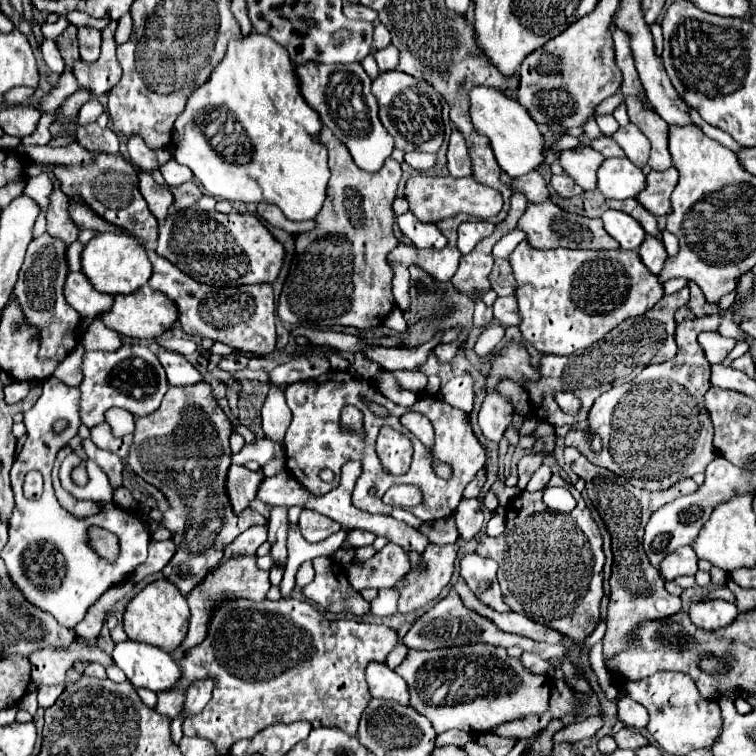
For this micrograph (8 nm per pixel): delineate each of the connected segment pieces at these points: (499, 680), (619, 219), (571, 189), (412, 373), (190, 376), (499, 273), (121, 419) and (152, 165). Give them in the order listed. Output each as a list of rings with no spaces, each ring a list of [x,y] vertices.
[[[471,644],[445,650],[409,650],[407,658],[395,668],[409,686],[411,706],[431,720],[437,734],[457,728],[465,732],[491,730],[497,724],[525,714],[543,712],[549,702],[549,678],[527,672],[517,658],[507,656],[505,648]]]
[[[607,210],[603,212],[601,220],[605,224],[605,230],[621,244],[623,250],[635,250],[645,240],[645,230],[641,228],[641,224],[625,212]]]
[[[561,174],[561,176],[553,176],[551,178],[551,186],[559,192],[559,196],[563,198],[569,198],[569,196],[575,196],[575,194],[581,194],[583,190],[571,180],[571,176],[567,174]]]
[[[395,370],[391,374],[397,378],[403,390],[411,390],[415,394],[421,394],[423,386],[427,384],[427,376],[423,374],[423,370]]]
[[[163,350],[159,352],[159,362],[163,364],[171,386],[193,386],[195,382],[203,380],[199,370],[183,354]]]
[[[495,258],[495,266],[493,266],[493,272],[489,274],[489,282],[491,282],[491,288],[497,292],[497,296],[515,294],[517,284],[515,284],[515,276],[509,260]]]
[[[111,408],[111,410],[107,410],[105,422],[113,428],[115,436],[125,436],[125,434],[133,432],[133,428],[135,428],[133,416],[127,414],[127,410],[123,410],[123,408]]]
[[[129,136],[127,146],[129,146],[129,162],[135,168],[145,170],[145,172],[159,170],[163,164],[167,164],[169,160],[173,160],[167,148],[151,150],[151,148],[145,146],[145,142],[143,142],[141,136]]]

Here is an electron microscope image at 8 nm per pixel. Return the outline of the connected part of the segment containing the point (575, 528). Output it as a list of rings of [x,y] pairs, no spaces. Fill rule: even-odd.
[[[573,488],[573,498],[577,500],[577,506],[575,506],[575,510],[573,510],[571,514],[563,514],[563,512],[549,510],[549,508],[543,504],[541,496],[543,496],[541,490],[539,490],[539,492],[521,492],[519,496],[515,496],[515,498],[509,502],[511,508],[507,510],[507,516],[505,516],[505,522],[507,522],[505,532],[503,532],[501,536],[495,536],[495,538],[483,534],[483,536],[479,538],[477,554],[479,554],[479,556],[485,556],[485,558],[493,558],[493,560],[499,564],[499,586],[501,586],[501,590],[503,590],[503,600],[505,600],[505,604],[507,604],[511,610],[515,610],[515,612],[519,612],[519,614],[527,614],[527,618],[531,618],[533,622],[539,622],[539,624],[549,626],[549,628],[555,628],[555,630],[559,630],[561,634],[567,634],[567,638],[579,642],[579,640],[583,640],[583,638],[595,628],[595,624],[599,622],[599,602],[601,602],[601,596],[603,596],[603,564],[605,564],[603,540],[601,540],[601,534],[599,534],[599,528],[597,528],[595,520],[591,518],[589,508],[585,506],[581,494],[579,494],[575,488]]]

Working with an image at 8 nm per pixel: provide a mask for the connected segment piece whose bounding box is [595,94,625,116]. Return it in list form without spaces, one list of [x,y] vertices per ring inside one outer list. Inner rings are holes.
[[[615,94],[615,96],[607,98],[607,100],[603,100],[603,102],[597,106],[595,114],[597,114],[597,116],[601,116],[601,114],[613,114],[613,110],[615,110],[623,100],[625,100],[623,94]]]

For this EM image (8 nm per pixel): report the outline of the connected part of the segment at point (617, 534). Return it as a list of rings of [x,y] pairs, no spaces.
[[[565,448],[565,464],[587,482],[589,500],[601,514],[601,518],[611,534],[613,566],[611,566],[611,578],[609,578],[611,596],[609,596],[607,620],[605,620],[607,632],[603,638],[603,642],[605,642],[603,654],[615,654],[615,650],[625,650],[623,640],[635,624],[653,620],[653,618],[665,618],[665,616],[671,616],[681,610],[681,598],[673,596],[665,590],[665,580],[659,574],[659,568],[651,566],[651,562],[643,550],[643,530],[645,530],[647,520],[659,506],[663,506],[679,496],[693,494],[697,490],[697,484],[691,478],[687,478],[663,492],[649,492],[649,490],[633,488],[627,482],[627,478],[591,464],[585,456],[579,454],[577,448]]]

